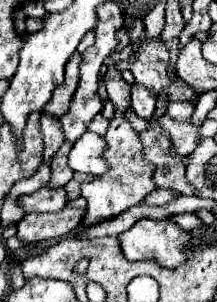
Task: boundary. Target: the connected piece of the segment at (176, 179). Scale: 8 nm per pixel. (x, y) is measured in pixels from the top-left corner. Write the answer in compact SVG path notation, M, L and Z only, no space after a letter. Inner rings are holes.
M158 97L156 113L152 113L152 117L146 119L150 123L150 129L138 133L140 141L144 143L144 161L154 165L156 169L154 171L156 187L176 189L182 195L194 195L196 189L192 189L192 185L188 185L184 177L184 157L176 155L168 137L160 133L160 125L156 125L156 121L162 115L166 115L166 105L168 105L168 97Z

